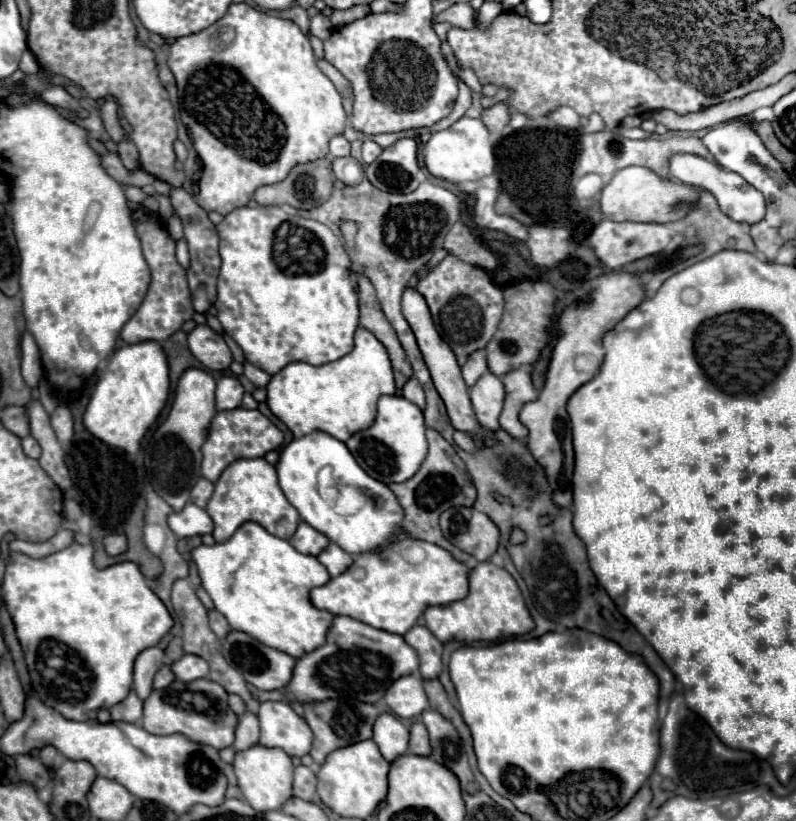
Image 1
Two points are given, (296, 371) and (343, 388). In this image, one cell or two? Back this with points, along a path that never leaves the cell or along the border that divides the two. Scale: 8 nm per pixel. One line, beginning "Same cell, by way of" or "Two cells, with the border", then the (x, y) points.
Same cell, by way of (317, 392)

